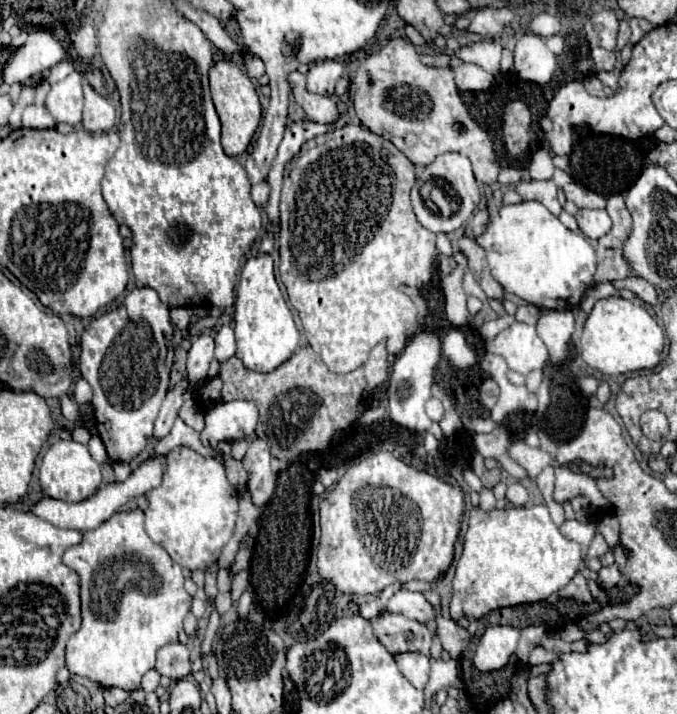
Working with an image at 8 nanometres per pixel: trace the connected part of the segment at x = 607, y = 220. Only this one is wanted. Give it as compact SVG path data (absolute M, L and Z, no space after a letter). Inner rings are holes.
M579 209L575 215L579 229L591 239L597 241L611 229L611 217L607 215L605 209Z

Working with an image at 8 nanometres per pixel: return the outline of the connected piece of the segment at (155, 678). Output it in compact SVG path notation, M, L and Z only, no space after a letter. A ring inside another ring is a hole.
M155 669L147 671L147 673L143 675L143 681L141 681L141 687L143 687L145 691L155 691L155 689L159 687L159 673L157 673Z

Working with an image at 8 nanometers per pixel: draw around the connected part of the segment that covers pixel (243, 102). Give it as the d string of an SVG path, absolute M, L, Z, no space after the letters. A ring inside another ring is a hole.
M229 61L215 63L209 71L209 81L211 81L211 97L213 97L217 115L221 117L221 125L223 125L223 133L221 133L223 149L227 155L237 157L249 147L251 137L257 131L259 119L261 119L259 97L255 93L253 83L247 77L247 73L235 65L231 65Z

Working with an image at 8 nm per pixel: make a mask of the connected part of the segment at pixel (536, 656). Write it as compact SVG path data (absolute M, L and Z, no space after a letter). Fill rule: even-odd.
M535 647L535 649L531 651L531 655L529 655L529 663L531 663L531 665L555 663L555 661L559 661L559 653L547 651L547 649L543 649L543 647Z

